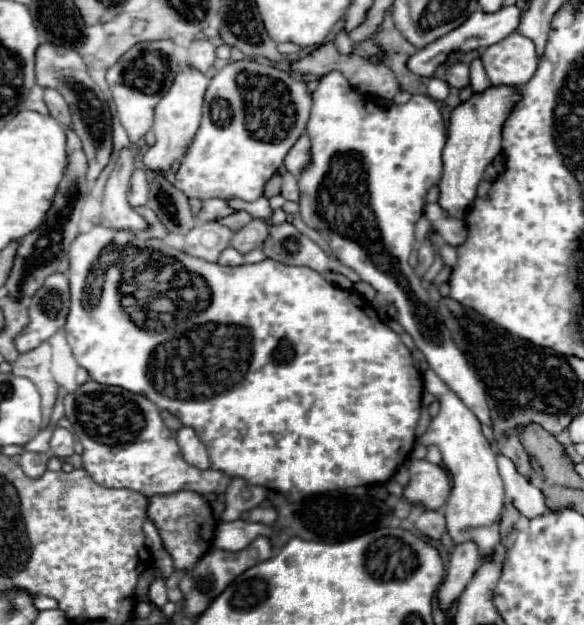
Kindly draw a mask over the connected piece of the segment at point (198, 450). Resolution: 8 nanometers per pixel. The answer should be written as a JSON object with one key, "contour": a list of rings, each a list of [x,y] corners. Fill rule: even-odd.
{"contour":[[[182,427],[182,429],[178,431],[176,439],[178,439],[178,445],[180,445],[180,449],[182,449],[184,459],[186,459],[190,465],[196,465],[198,469],[208,469],[208,467],[210,467],[208,451],[206,451],[204,443],[196,437],[194,429]]]}

